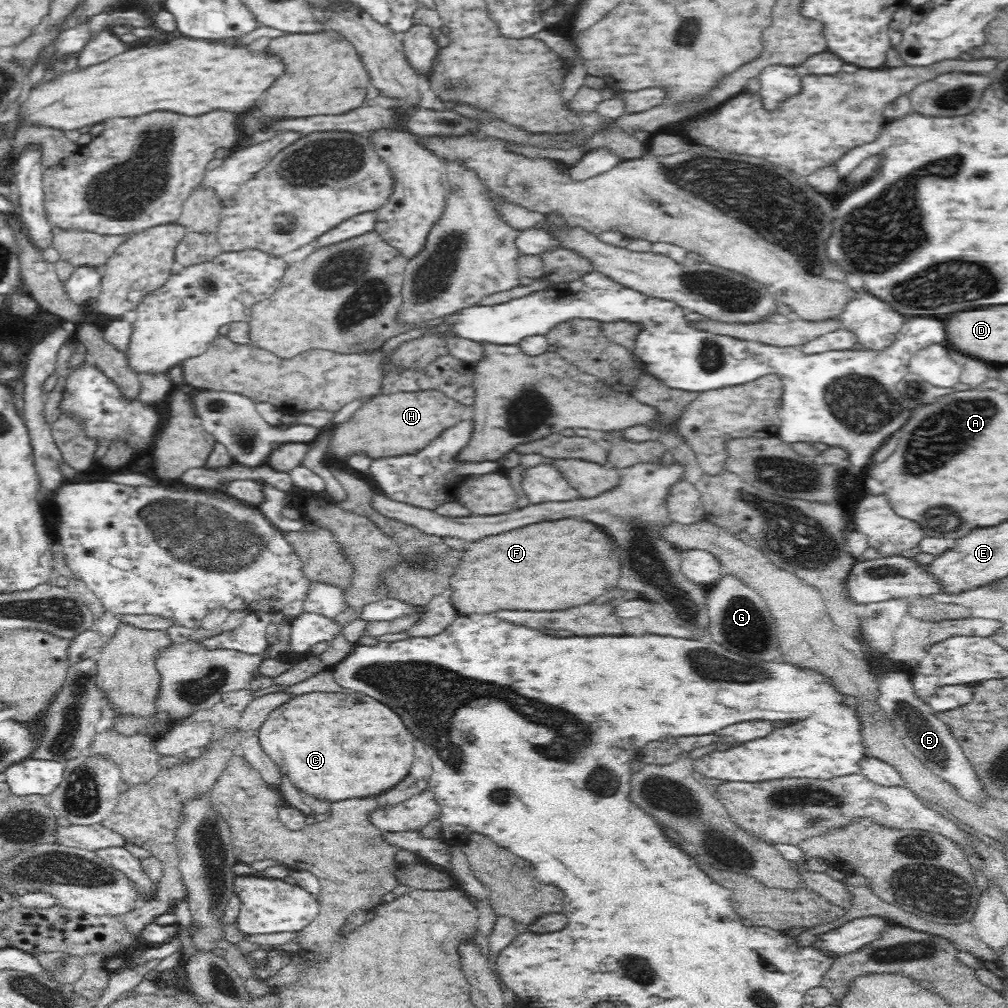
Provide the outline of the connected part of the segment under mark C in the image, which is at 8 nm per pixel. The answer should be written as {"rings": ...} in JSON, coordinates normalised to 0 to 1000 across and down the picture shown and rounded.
{"rings":[[[306,687],[292,689],[284,698],[267,706],[253,727],[262,746],[294,782],[327,795],[349,790],[373,790],[389,782],[405,768],[409,752],[409,734],[397,710],[391,708],[383,698],[355,687]]]}

